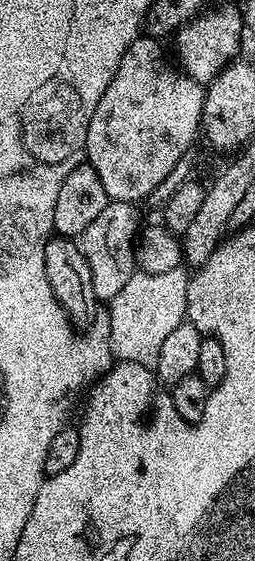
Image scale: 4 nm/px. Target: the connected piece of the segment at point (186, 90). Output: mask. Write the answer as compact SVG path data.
M141 36L134 40L134 44L130 44L130 48L126 48L126 56L122 56L122 64L118 64L118 72L114 72L114 80L110 80L110 88L106 88L106 92L102 92L102 100L98 100L98 108L94 108L94 116L90 116L90 124L86 132L86 155L87 165L94 168L94 172L98 172L98 180L102 180L102 188L106 188L106 196L113 202L131 202L140 204L147 199L150 192L154 192L154 188L158 188L158 184L162 184L162 180L166 180L166 176L170 176L170 172L174 172L174 164L178 164L178 159L182 156L182 152L193 149L196 134L201 133L202 108L204 107L205 87L201 83L195 82L192 77L184 73L183 70L177 68L171 61L170 63L164 59L164 50L159 41L147 36Z

